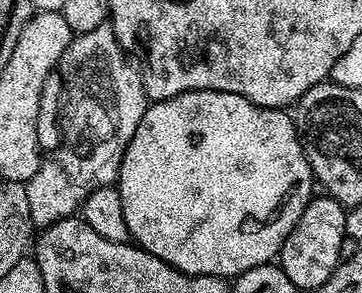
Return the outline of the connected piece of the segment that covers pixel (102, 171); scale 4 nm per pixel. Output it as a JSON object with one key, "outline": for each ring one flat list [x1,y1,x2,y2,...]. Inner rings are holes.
{"outline":[[105,23,94,27,92,31,75,34,60,57,58,77,59,73,64,80,64,106,60,109,60,146,49,157,47,154,41,160,38,171,26,183,30,219,36,227,52,225,63,217,73,216,83,206,85,199,98,191,98,187,106,187,119,178,126,147,130,139,134,139,134,131,138,131,138,123,142,123,142,115,150,104,144,93,141,70,118,43,111,24]]}

